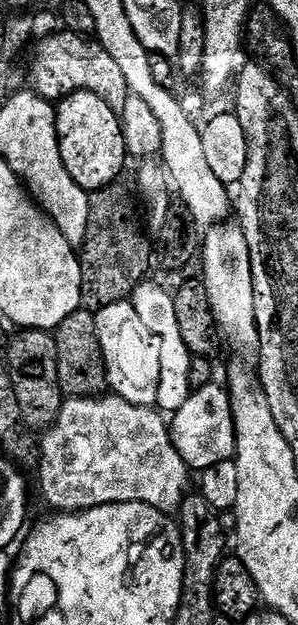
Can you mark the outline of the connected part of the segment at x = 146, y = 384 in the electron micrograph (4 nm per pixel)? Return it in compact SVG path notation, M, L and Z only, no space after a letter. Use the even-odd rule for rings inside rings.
M131 301L107 303L95 313L94 325L100 336L109 389L135 406L153 407L158 401L161 346L141 321Z

